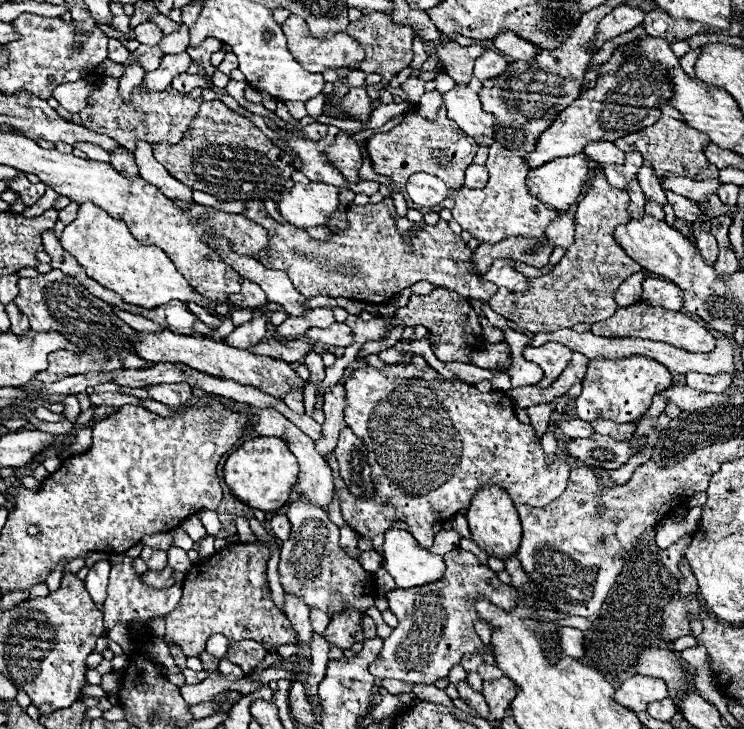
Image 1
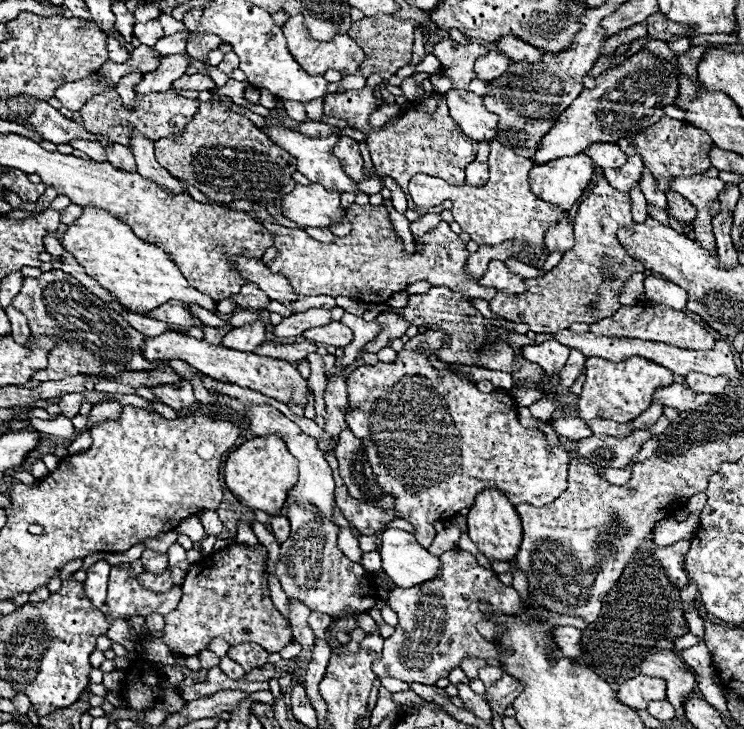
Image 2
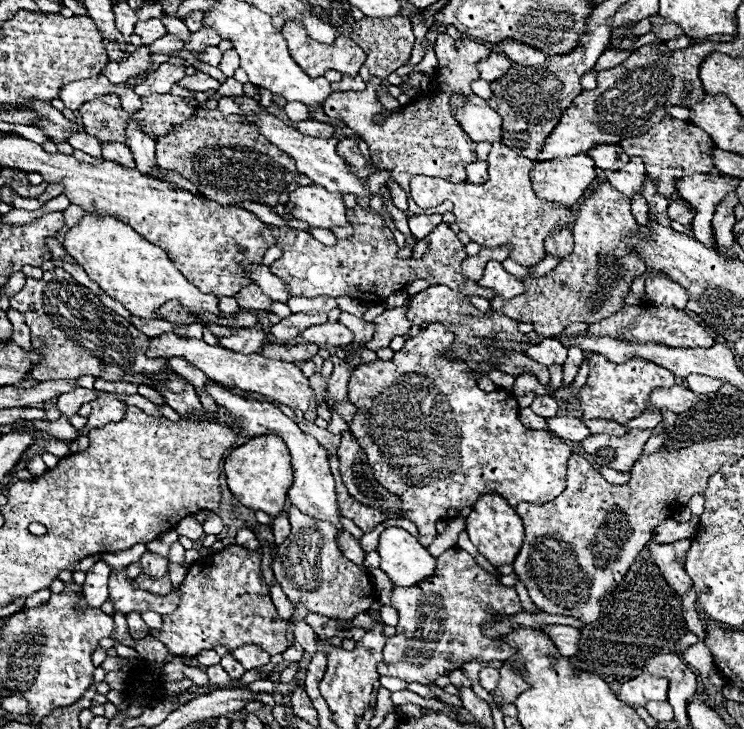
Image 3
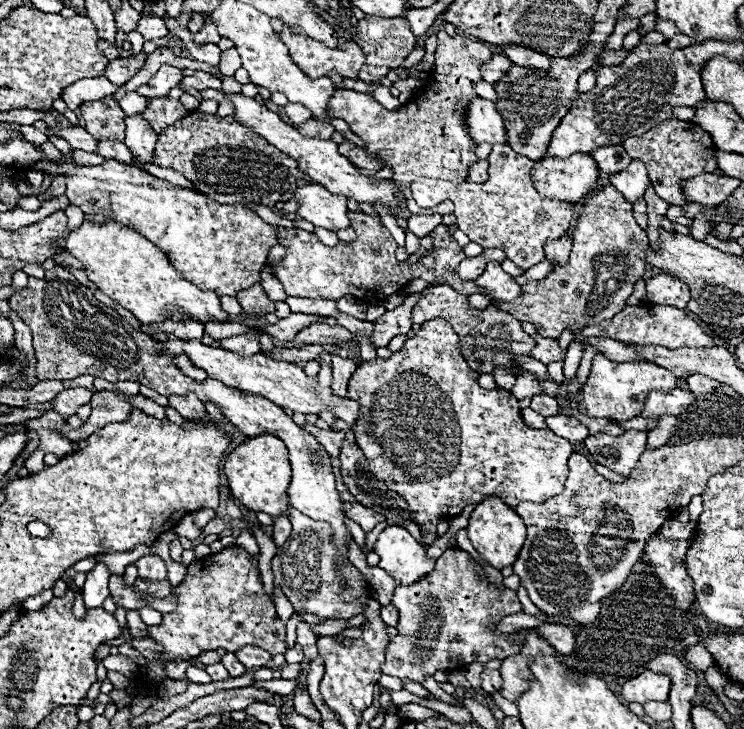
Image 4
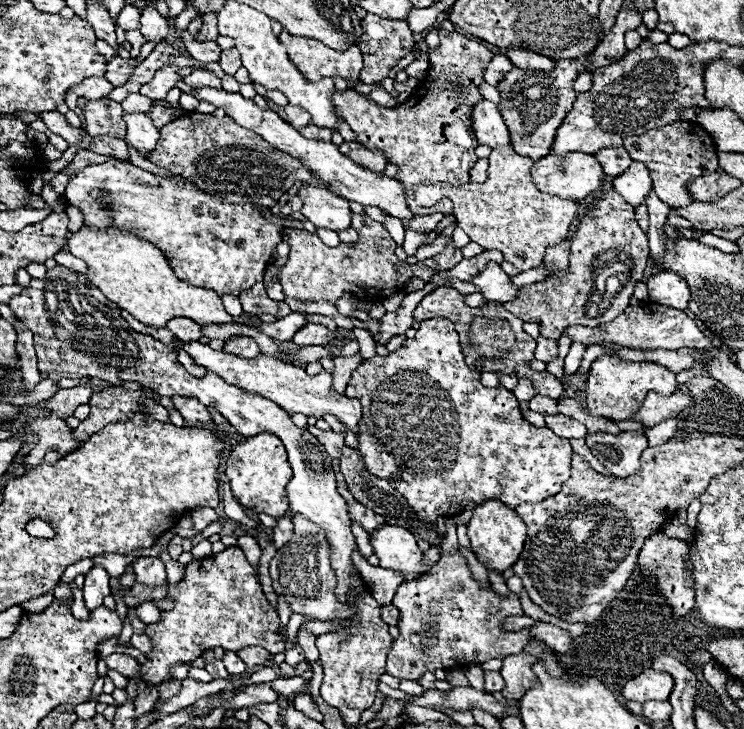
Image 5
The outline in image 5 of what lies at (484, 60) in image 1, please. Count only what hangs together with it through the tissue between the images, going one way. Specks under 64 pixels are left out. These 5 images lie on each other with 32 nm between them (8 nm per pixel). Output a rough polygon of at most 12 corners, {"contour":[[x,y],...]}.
{"contour":[[496,54],[484,70],[484,80],[496,86],[512,70],[504,54]]}

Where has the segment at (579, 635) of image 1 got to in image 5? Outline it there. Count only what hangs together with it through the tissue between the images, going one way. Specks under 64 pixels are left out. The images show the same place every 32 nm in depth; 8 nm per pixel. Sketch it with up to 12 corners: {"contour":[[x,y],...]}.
{"contour":[[538,622],[528,628],[554,652],[566,654],[572,636],[554,624]]}

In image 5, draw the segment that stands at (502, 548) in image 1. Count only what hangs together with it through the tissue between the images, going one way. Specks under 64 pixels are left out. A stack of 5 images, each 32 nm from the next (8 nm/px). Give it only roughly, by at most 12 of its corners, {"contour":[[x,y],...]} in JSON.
{"contour":[[500,500],[474,508],[468,538],[486,568],[518,560],[526,524]]}

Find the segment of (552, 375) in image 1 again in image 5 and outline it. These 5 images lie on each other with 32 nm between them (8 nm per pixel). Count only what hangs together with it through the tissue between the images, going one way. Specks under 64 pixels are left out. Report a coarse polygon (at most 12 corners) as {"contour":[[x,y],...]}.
{"contour":[[538,338],[534,358],[552,362],[558,358],[558,342]]}

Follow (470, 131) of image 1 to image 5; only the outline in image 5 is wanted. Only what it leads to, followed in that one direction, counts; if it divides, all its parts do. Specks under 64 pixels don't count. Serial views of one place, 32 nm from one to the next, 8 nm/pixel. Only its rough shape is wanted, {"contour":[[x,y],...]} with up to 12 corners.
{"contour":[[488,100],[472,106],[478,144],[510,146],[508,128]]}

